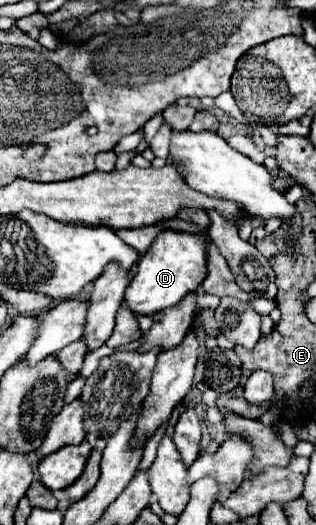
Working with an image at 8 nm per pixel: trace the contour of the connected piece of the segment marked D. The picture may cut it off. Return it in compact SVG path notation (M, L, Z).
M163 228L137 264L137 274L125 292L127 306L135 314L153 316L155 312L181 302L185 294L195 292L207 276L207 246L203 234Z

